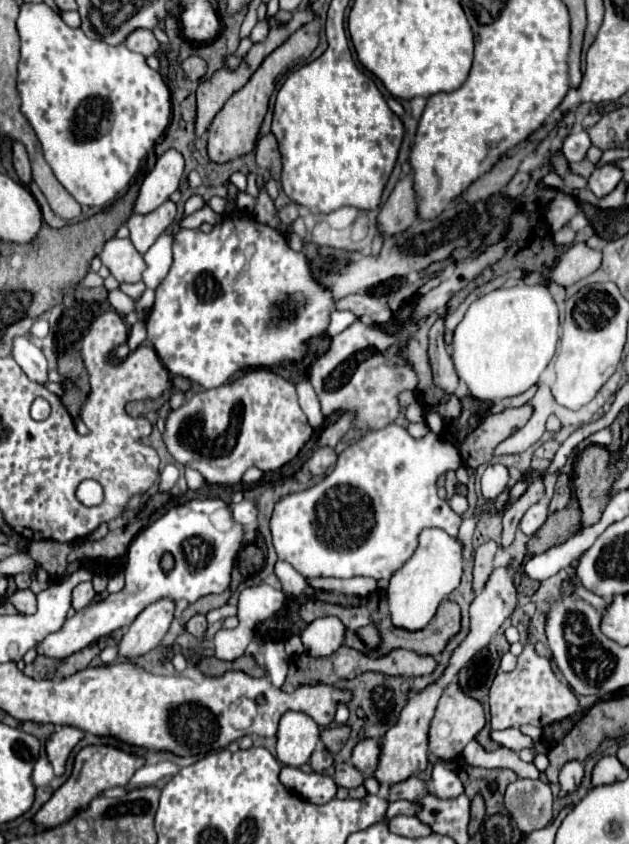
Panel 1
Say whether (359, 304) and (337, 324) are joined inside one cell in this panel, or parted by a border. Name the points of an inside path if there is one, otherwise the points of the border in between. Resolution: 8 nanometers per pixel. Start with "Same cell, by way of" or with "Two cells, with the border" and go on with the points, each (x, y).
Two cells, with the border (335, 309), (339, 311), (351, 311), (351, 313), (355, 314), (355, 317), (357, 317), (358, 320)

